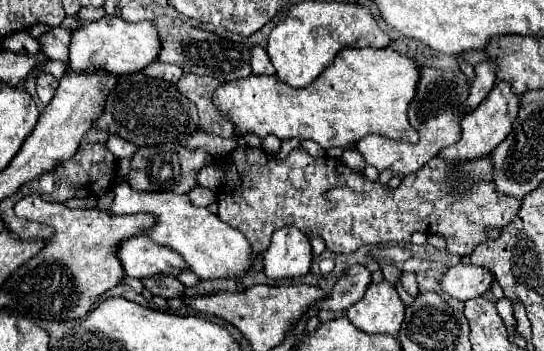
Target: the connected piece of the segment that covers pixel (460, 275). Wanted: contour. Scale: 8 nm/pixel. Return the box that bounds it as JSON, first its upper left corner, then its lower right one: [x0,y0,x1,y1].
[442,264,494,302]

